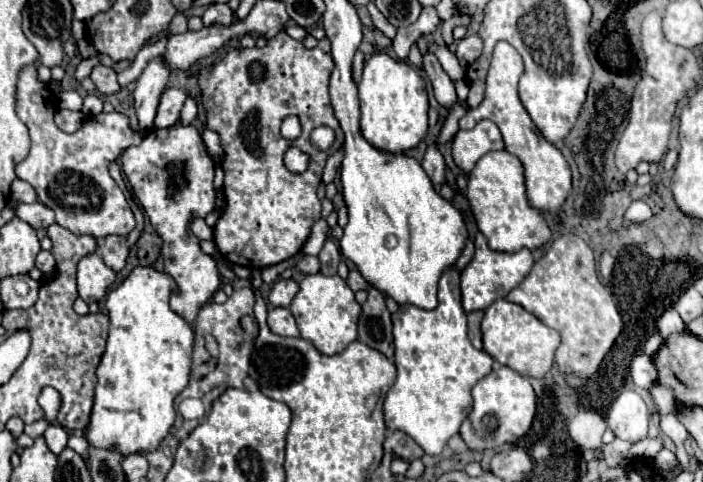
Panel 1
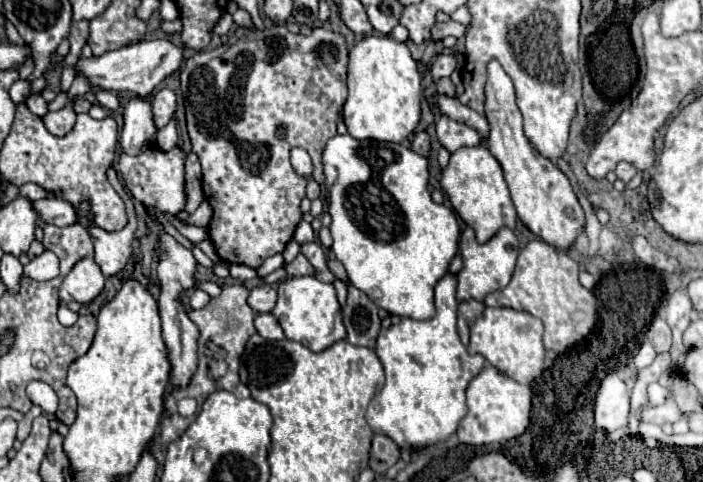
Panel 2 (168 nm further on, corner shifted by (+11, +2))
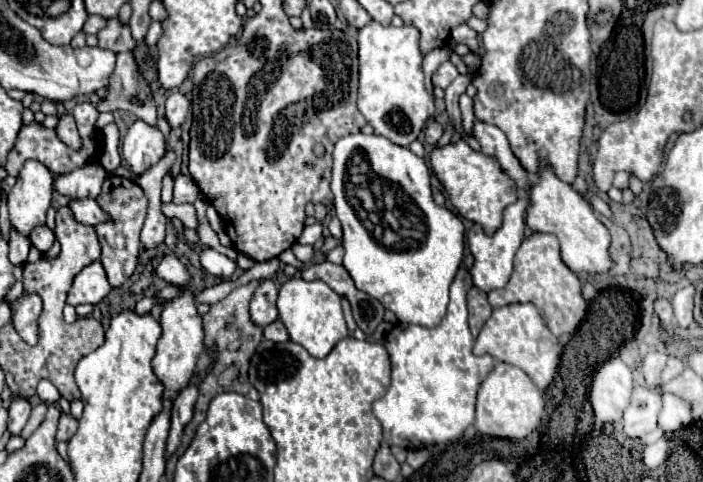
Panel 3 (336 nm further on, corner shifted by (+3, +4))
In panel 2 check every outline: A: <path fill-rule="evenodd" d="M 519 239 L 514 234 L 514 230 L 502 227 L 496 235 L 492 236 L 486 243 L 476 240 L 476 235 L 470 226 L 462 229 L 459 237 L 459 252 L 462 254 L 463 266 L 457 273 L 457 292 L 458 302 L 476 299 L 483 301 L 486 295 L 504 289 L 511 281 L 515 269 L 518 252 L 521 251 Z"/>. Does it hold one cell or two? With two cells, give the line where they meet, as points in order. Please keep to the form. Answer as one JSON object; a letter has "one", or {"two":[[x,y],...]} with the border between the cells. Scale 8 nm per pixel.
{"A":"one"}

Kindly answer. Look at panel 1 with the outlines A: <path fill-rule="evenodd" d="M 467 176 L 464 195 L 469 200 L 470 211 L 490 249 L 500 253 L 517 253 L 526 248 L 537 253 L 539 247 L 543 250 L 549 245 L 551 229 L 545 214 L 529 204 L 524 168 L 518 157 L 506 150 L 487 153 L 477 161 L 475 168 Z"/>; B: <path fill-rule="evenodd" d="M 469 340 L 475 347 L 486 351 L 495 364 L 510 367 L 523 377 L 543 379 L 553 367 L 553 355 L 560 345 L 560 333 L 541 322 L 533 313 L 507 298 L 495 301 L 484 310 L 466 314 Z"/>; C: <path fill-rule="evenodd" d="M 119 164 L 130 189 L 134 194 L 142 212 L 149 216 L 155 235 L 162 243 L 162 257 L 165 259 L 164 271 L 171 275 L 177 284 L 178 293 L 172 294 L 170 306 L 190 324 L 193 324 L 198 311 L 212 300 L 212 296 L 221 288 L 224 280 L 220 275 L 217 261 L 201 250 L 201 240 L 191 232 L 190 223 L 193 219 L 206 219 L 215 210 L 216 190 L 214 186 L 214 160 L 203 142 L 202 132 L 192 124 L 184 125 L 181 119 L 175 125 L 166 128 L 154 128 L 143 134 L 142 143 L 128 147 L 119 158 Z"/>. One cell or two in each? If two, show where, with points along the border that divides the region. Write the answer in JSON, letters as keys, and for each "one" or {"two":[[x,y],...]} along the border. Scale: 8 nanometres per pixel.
{"A":"one","B":{"two":[[484,310],[480,321],[482,349]]},"C":"one"}

